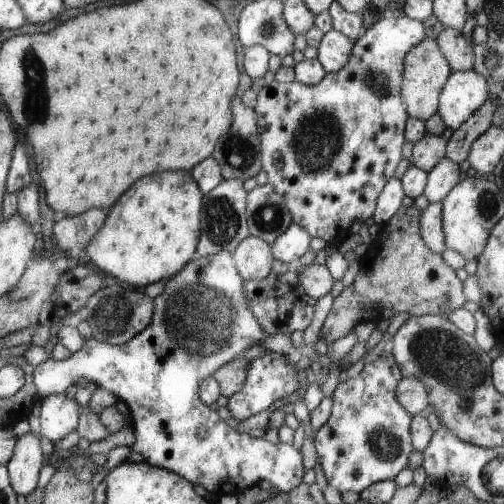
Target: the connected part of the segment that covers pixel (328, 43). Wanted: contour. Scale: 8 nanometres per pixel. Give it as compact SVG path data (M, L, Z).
M332 29L322 37L317 48L318 62L327 73L338 72L349 62L356 43L352 37Z

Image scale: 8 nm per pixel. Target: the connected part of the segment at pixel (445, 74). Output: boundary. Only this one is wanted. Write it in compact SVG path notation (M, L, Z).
M426 37L412 47L404 60L401 93L410 117L426 122L433 114L437 113L442 88L445 88L452 73L449 61L446 60L445 53L441 51L441 48L438 48L436 39Z

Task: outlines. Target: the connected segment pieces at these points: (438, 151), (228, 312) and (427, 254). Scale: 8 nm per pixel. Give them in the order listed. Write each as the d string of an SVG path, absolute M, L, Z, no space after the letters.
M425 134L422 140L413 144L412 156L409 157L410 164L424 172L432 171L446 157L446 144L446 138L442 138L442 135Z
M222 251L191 260L178 275L168 280L163 292L153 301L152 322L128 343L111 345L93 338L66 360L50 358L36 365L33 380L36 382L38 398L43 400L50 395L62 394L70 386L76 385L80 378L112 392L129 409L130 426L136 438L131 450L139 453L144 462L202 486L209 497L238 495L246 488L266 480L280 493L290 492L300 486L307 470L304 470L302 456L294 446L281 442L273 444L263 436L254 438L248 432L240 434L232 421L220 418L200 397L201 384L205 379L212 377L214 372L231 360L242 356L246 349L256 344L262 345L267 335L253 312L250 312L244 278L240 275L233 253Z
M415 205L401 207L380 226L378 235L358 259L359 272L354 282L334 295L318 341L323 338L326 344L334 342L348 336L360 323L380 318L388 322L398 313L444 316L450 310L464 306L466 298L458 274L444 262L441 254L432 252L420 236L420 213Z

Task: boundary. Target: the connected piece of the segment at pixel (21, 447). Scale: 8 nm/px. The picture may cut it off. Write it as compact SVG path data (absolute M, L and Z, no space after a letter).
M32 431L18 438L16 450L8 461L10 484L14 492L28 496L38 487L38 476L46 456L40 447L40 438Z

